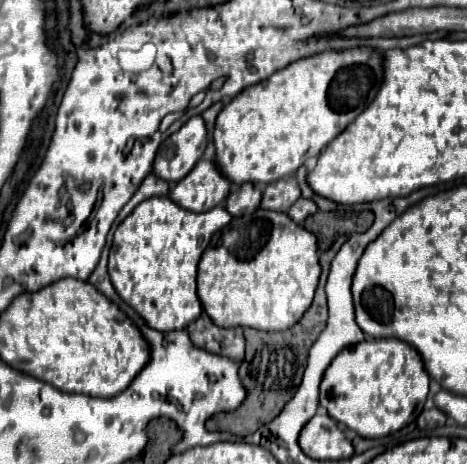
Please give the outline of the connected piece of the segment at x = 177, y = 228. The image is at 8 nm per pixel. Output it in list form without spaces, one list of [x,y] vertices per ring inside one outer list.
[[[168,194],[152,196],[140,202],[114,232],[108,272],[116,292],[148,322],[148,326],[156,330],[186,328],[202,312],[202,304],[196,294],[196,268],[200,256],[210,244],[212,236],[224,226],[228,226],[228,222],[232,222],[232,216],[228,214],[228,210],[224,210],[224,206],[216,206],[208,212],[188,212],[180,208],[176,202],[172,202]]]

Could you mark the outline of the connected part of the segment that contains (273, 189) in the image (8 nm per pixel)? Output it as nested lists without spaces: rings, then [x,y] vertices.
[[[282,178],[280,182],[272,182],[272,186],[264,186],[262,208],[286,212],[300,198],[300,188],[296,178]]]

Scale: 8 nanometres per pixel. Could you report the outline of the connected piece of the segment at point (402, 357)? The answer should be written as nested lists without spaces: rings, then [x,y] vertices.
[[[364,340],[344,348],[326,368],[320,384],[320,406],[362,438],[388,436],[418,418],[428,396],[430,378],[416,348],[400,340]]]

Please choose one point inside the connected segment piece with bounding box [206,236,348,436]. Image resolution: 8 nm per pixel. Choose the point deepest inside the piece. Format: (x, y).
(275, 362)

